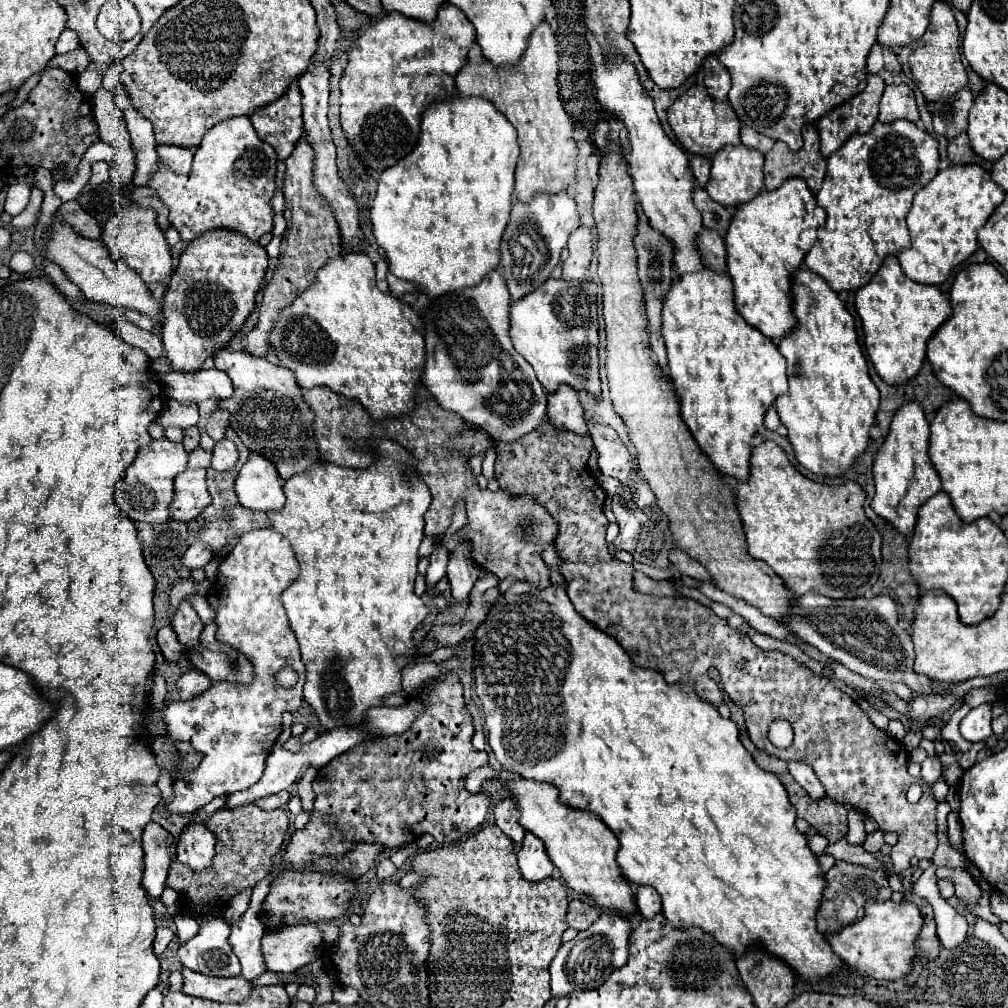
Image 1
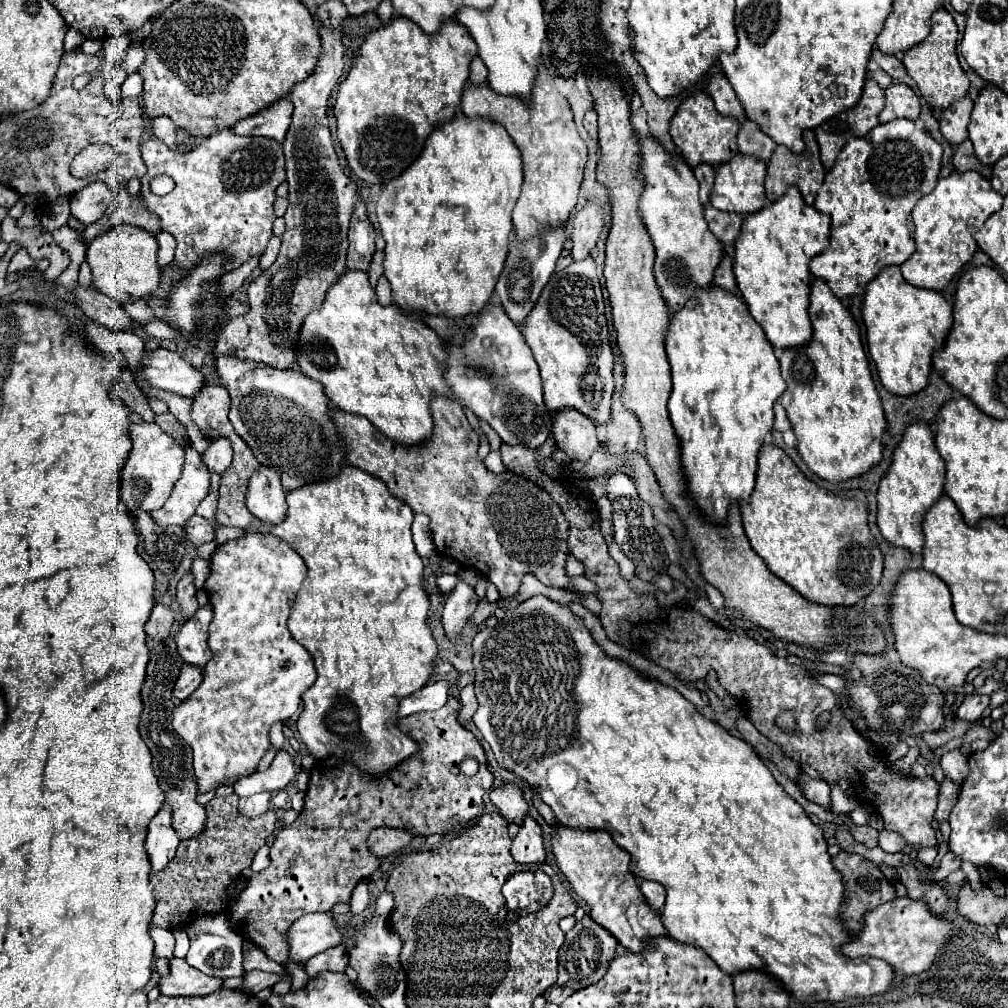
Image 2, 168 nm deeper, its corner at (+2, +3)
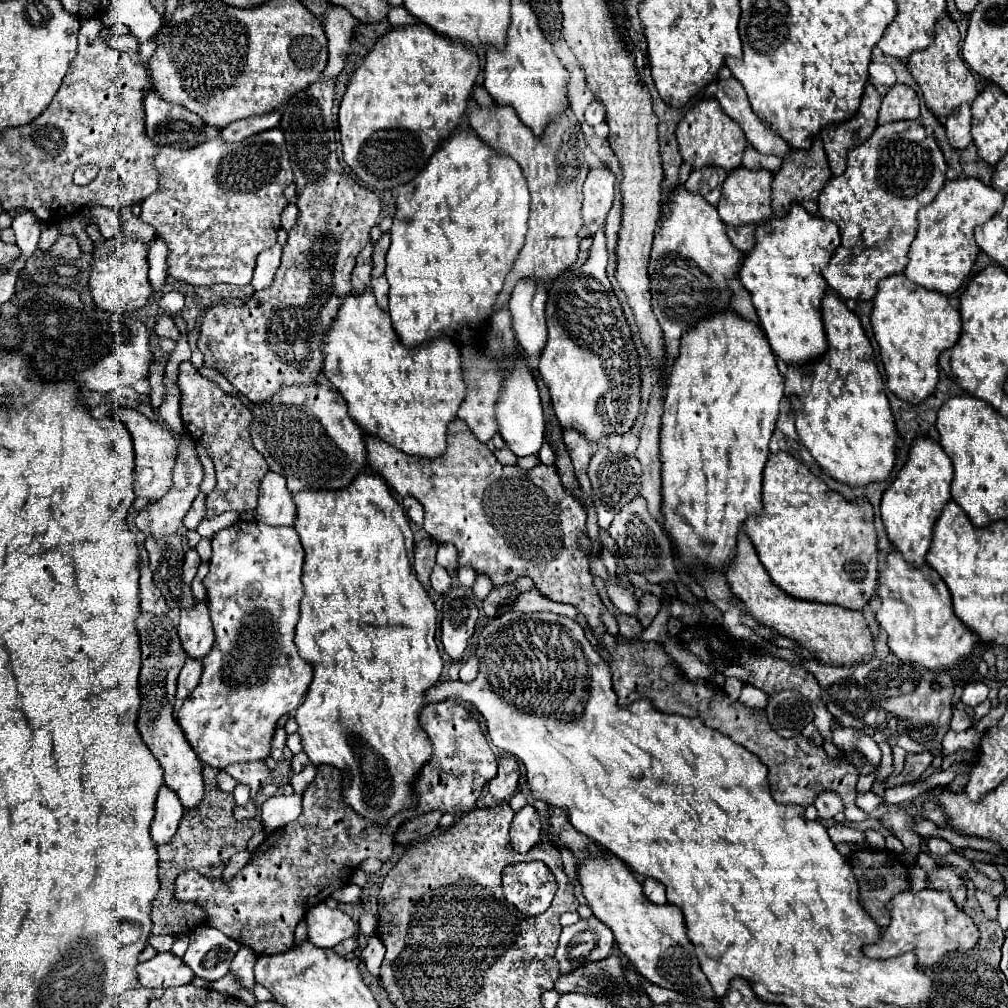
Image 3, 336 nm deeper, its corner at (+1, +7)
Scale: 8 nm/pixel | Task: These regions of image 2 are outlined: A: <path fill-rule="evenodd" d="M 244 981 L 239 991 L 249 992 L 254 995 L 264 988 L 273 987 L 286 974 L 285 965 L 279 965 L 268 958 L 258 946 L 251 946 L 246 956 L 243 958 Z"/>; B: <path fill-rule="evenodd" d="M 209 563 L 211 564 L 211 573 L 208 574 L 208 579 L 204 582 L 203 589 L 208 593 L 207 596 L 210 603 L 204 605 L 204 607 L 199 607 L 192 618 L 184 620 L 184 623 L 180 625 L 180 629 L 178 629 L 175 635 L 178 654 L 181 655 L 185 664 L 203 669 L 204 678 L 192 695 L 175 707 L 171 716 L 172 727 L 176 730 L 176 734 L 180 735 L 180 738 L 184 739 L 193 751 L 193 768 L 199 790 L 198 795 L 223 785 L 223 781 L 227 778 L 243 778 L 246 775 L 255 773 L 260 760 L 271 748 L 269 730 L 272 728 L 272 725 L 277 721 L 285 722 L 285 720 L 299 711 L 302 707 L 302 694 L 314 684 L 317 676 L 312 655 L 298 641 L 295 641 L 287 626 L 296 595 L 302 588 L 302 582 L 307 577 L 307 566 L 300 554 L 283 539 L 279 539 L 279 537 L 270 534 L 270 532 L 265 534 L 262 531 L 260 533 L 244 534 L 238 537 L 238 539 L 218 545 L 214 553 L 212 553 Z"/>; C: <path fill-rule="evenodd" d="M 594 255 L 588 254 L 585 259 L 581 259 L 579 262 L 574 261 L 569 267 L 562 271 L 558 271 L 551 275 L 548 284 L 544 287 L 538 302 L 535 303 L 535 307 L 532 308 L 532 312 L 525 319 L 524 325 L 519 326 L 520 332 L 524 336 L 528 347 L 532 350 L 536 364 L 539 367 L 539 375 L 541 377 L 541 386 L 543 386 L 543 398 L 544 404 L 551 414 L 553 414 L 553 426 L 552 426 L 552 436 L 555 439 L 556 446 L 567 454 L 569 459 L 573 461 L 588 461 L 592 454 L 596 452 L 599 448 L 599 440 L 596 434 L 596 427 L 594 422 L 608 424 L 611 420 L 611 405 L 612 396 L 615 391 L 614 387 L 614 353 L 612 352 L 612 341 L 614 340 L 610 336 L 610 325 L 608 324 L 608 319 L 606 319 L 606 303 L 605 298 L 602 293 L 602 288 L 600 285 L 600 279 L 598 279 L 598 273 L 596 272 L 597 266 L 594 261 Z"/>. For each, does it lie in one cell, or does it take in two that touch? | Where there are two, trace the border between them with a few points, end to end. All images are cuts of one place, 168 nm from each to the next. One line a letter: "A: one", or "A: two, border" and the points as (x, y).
A: two, border (245, 972), (258, 969), (275, 972), (282, 976)
B: two, border (209, 603), (212, 617), (208, 626), (208, 646), (212, 654), (203, 666), (203, 669)
C: two, border (553, 414), (570, 408), (578, 410), (593, 422)

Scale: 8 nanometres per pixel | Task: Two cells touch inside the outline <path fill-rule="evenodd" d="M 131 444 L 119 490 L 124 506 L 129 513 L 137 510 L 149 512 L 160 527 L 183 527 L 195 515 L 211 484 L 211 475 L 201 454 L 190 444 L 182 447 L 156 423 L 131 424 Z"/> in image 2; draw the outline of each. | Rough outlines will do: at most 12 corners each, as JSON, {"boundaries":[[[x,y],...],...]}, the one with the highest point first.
{"boundaries":[[[156,423],[131,424],[119,497],[128,512],[160,509],[185,447]],[[186,444],[170,498],[149,512],[160,527],[183,527],[208,495],[211,475]]]}

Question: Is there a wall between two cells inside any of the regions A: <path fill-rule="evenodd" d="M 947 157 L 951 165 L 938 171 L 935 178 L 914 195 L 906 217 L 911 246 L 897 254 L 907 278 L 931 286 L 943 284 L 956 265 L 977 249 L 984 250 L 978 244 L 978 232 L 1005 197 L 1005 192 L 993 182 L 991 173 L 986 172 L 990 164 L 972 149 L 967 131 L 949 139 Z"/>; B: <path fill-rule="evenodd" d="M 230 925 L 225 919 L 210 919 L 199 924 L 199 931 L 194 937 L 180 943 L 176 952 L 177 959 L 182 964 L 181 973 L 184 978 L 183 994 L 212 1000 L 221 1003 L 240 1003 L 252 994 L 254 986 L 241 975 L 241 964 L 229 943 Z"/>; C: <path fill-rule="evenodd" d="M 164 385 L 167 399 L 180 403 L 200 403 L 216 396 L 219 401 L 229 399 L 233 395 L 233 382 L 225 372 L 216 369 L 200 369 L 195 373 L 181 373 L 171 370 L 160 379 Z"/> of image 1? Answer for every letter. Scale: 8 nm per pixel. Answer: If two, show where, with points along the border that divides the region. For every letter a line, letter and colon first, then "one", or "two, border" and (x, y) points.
A: two, border (951, 164), (977, 163), (985, 170)
B: two, border (183, 967), (185, 966), (193, 971), (212, 976), (240, 975)
C: one

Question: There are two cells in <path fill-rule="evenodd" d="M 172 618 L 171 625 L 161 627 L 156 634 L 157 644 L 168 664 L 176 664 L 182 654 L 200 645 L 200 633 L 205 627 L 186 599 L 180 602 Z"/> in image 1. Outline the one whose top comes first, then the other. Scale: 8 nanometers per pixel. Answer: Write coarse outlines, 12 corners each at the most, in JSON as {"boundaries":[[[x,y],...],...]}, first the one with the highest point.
{"boundaries":[[[183,599],[172,629],[186,652],[200,645],[205,624]],[[172,625],[161,627],[157,644],[168,664],[185,654]]]}

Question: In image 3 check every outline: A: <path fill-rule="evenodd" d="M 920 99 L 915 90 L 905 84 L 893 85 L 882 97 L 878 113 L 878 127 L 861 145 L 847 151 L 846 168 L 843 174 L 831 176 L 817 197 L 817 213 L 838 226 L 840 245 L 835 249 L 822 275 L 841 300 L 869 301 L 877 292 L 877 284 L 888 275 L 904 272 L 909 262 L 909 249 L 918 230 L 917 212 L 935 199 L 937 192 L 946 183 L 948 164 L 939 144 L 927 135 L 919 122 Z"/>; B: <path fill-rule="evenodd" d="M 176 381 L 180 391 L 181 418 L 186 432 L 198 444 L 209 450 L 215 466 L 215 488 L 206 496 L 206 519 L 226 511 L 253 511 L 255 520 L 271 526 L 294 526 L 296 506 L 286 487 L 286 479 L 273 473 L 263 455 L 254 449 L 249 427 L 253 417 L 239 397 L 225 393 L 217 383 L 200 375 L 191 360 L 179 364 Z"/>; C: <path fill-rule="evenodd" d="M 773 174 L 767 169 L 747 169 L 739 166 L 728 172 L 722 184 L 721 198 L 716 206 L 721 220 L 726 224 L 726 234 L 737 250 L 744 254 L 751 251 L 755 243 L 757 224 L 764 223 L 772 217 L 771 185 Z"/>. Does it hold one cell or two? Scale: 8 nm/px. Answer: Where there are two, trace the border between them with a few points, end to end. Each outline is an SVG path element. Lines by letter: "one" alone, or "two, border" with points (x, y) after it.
A: two, border (917, 119), (892, 120), (878, 125)
B: two, border (269, 469), (260, 479), (257, 490), (257, 504), (254, 511)
C: two, border (756, 224), (749, 222), (736, 226), (726, 225)

